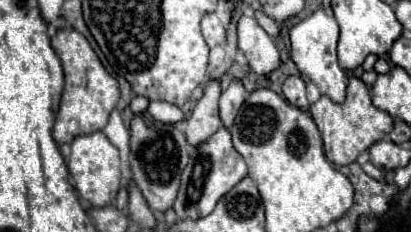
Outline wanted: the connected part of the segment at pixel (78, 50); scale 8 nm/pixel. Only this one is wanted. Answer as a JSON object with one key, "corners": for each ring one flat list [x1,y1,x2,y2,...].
{"corners":[[59,30,51,38,51,46,61,60,65,72,65,88,61,96,61,108,55,118,53,138,57,144,71,144,81,134,91,134,103,130,111,110,117,106,119,100,119,84,115,78,107,74,97,54,91,50,91,44,85,40,83,34,75,30]]}

